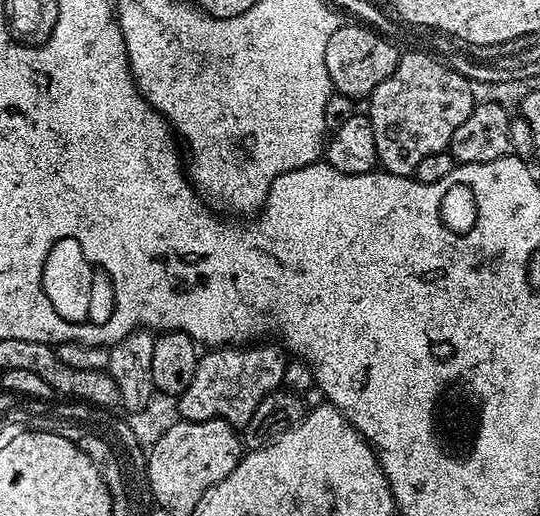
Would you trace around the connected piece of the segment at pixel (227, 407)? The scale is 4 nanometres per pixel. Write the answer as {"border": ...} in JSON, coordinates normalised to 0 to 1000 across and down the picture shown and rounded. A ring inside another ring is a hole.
{"border":[[[498,661],[485,663],[481,669],[419,669],[381,678],[365,698],[361,731],[354,731],[354,746],[346,746],[343,760],[326,775],[328,797],[335,802],[330,806],[341,816],[411,812],[430,828],[452,831],[457,816],[465,816],[472,791],[480,787],[480,777],[487,777],[487,769],[494,769],[522,748],[530,702],[522,674],[513,669],[504,672]]]}

